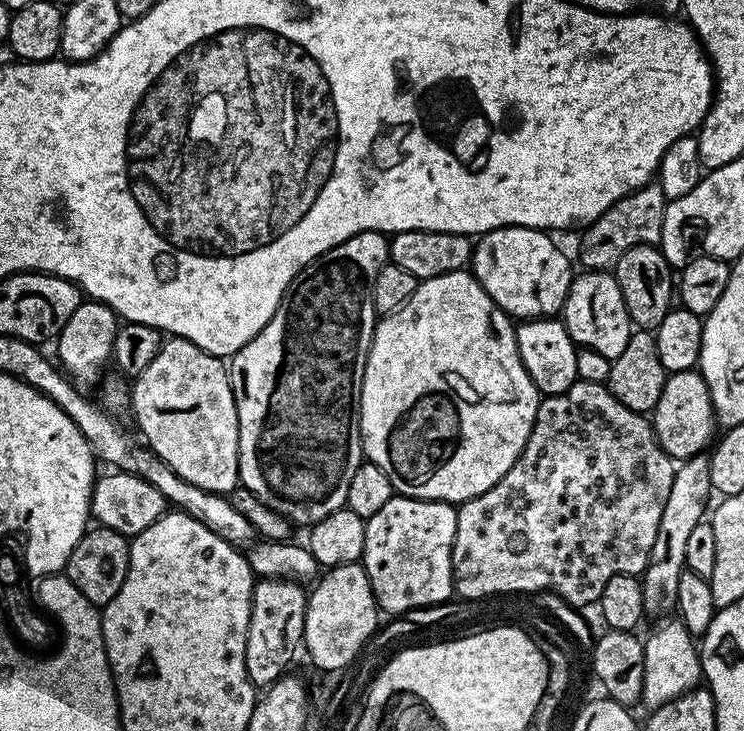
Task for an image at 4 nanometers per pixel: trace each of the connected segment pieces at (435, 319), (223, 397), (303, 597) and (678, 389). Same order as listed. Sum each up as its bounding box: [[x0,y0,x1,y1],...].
[[360,270,542,506],[130,336,240,494],[246,580,308,690],[650,370,718,462]]

